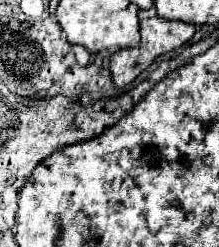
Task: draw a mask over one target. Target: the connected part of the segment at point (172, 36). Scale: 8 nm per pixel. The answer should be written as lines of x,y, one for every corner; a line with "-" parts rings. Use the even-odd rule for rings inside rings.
151,17
151,19
141,21
141,41
139,41
139,45
131,47
131,49
119,49
117,53
111,55
109,69
111,69
113,85
121,89
121,87
133,83
155,61
155,57
169,53
173,49
179,49
181,45
191,41
193,35
195,35
195,27
189,25
189,23
183,23
183,21
165,21
161,17

